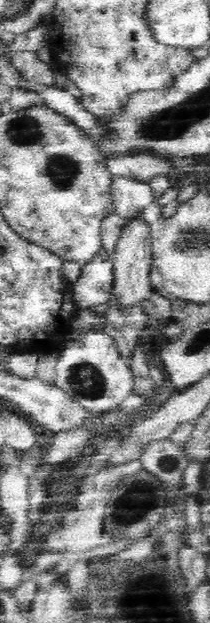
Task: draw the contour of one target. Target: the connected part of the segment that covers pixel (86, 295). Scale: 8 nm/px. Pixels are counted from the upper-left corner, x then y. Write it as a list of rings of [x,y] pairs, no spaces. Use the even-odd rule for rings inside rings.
[[[102,248],[98,255],[81,267],[77,281],[72,283],[72,298],[80,309],[108,303],[113,289],[112,258]]]

